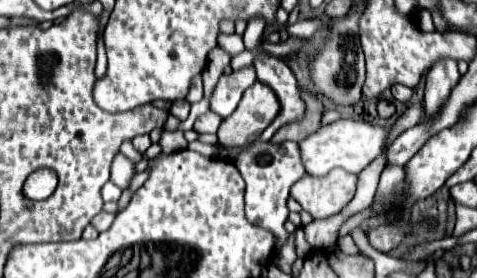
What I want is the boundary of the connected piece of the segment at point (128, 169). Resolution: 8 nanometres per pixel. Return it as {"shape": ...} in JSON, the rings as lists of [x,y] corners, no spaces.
{"shape":[[[117,153],[115,161],[113,161],[113,165],[111,165],[111,181],[113,181],[117,187],[125,189],[125,187],[129,185],[129,181],[131,181],[133,173],[135,173],[135,165],[133,165],[125,155]]]}

